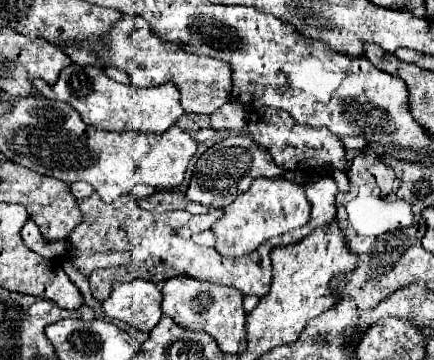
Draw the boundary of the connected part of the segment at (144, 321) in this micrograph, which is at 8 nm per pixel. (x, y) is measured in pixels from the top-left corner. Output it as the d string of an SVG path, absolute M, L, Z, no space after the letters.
M136 278L132 282L116 282L112 294L102 308L108 316L122 320L142 332L150 332L162 318L162 292L154 282Z

